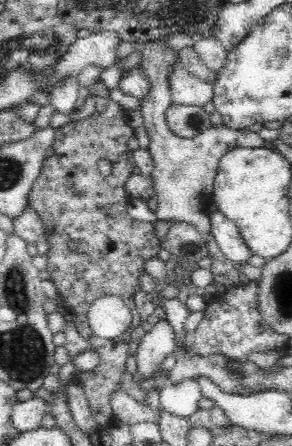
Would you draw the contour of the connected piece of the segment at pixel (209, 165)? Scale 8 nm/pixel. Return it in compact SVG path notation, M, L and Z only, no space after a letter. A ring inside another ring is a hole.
M165 39L149 41L141 44L141 60L139 68L145 72L145 77L151 83L149 94L140 100L144 126L150 139L149 152L153 157L155 168L150 174L154 180L155 199L158 208L155 211L159 220L165 222L186 222L199 229L208 244L208 255L212 258L210 271L214 282L223 284L227 289L240 283L237 266L229 257L221 254L221 249L211 234L210 217L207 217L207 207L214 192L219 161L224 154L234 148L263 148L265 140L249 129L233 130L225 125L211 126L200 135L191 139L180 139L166 124L166 111L172 105L169 76L178 61L178 52L169 48Z

